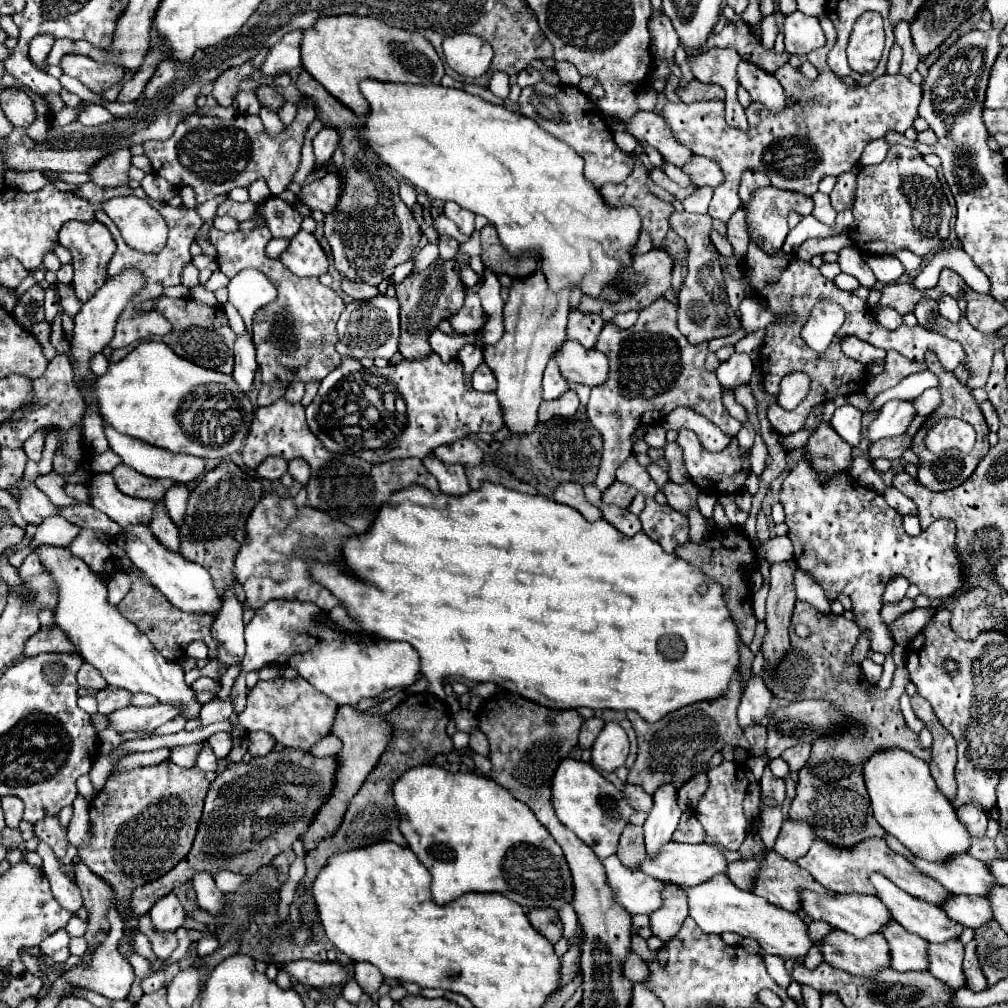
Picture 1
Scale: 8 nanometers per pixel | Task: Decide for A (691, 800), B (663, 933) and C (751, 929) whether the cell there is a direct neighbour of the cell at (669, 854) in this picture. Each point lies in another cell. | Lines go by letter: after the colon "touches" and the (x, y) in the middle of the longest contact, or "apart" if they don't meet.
A: apart
B: touches (673, 883)
C: touches (704, 881)

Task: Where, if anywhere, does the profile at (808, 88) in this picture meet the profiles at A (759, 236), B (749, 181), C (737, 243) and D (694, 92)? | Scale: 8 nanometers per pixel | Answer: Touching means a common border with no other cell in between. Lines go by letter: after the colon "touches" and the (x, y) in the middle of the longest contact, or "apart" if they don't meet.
A: touches (790, 190)
B: touches (741, 178)
C: touches (733, 213)
D: touches (702, 101)

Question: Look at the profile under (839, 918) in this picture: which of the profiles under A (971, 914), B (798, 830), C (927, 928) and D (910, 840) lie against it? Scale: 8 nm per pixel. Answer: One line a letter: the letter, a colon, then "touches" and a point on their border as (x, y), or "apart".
A: apart
B: apart
C: touches (886, 906)
D: apart

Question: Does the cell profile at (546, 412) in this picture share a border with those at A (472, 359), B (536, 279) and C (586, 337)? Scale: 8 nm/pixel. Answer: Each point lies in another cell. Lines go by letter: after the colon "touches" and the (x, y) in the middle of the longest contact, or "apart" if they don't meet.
A: apart
B: touches (538, 411)
C: apart

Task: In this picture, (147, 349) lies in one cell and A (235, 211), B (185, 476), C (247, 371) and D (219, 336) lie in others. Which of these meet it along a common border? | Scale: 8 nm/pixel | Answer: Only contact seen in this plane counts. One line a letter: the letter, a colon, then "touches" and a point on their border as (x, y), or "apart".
A: apart
B: touches (151, 444)
C: touches (238, 385)
D: touches (192, 361)

